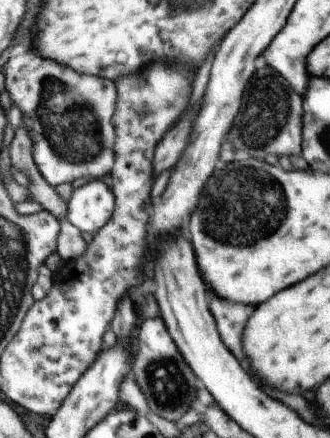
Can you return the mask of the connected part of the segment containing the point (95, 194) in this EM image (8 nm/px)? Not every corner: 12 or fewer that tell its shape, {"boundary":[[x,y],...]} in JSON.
{"boundary":[[94,179],[72,192],[68,220],[95,235],[112,220],[113,187]]}

